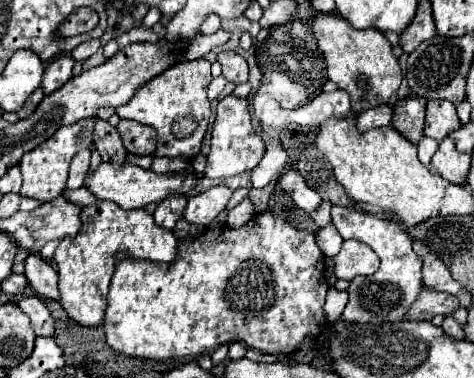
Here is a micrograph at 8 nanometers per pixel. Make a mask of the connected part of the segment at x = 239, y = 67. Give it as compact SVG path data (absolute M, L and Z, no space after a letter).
M222 52L222 54L218 54L218 62L222 66L222 76L228 82L242 84L242 82L248 80L248 64L246 64L246 60L240 54Z

